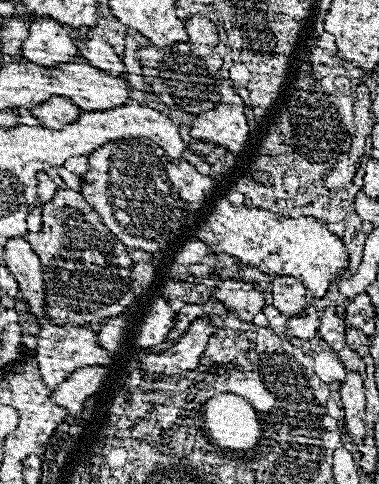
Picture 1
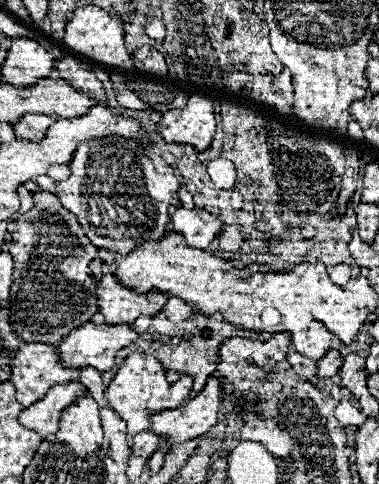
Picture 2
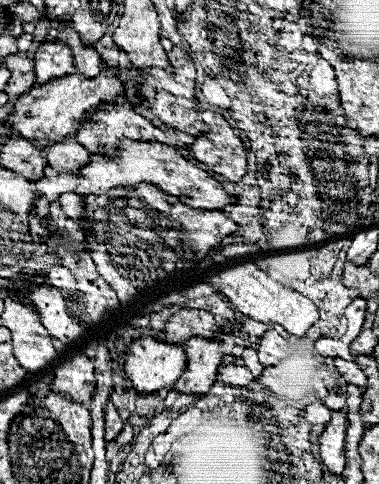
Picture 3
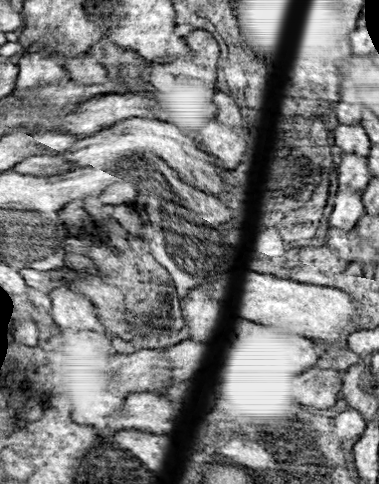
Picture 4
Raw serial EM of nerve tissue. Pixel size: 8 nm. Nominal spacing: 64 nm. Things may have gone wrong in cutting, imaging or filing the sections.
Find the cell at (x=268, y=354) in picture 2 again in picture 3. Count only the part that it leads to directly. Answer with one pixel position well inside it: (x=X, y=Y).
(x=188, y=323)

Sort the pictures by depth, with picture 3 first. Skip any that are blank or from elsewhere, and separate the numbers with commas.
3, 4, 1, 2

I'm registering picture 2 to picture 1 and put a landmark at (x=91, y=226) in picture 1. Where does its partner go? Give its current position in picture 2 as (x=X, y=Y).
(x=69, y=234)

